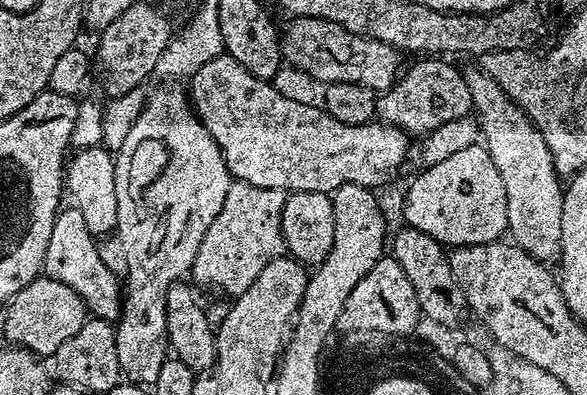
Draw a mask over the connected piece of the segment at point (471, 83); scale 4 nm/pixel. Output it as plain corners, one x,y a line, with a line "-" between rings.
477,63
464,64
461,65
460,72
463,82
469,87
480,138
490,158
493,159
498,174
501,175
502,186
505,187
507,231
511,234
509,237
517,247
530,254
535,260
541,263
553,263
557,261
560,252
564,188
561,177
558,176
553,164
553,155
550,154
549,146
536,128
536,124
529,118
527,111
504,91
503,85
498,80
496,82
490,75
474,65

